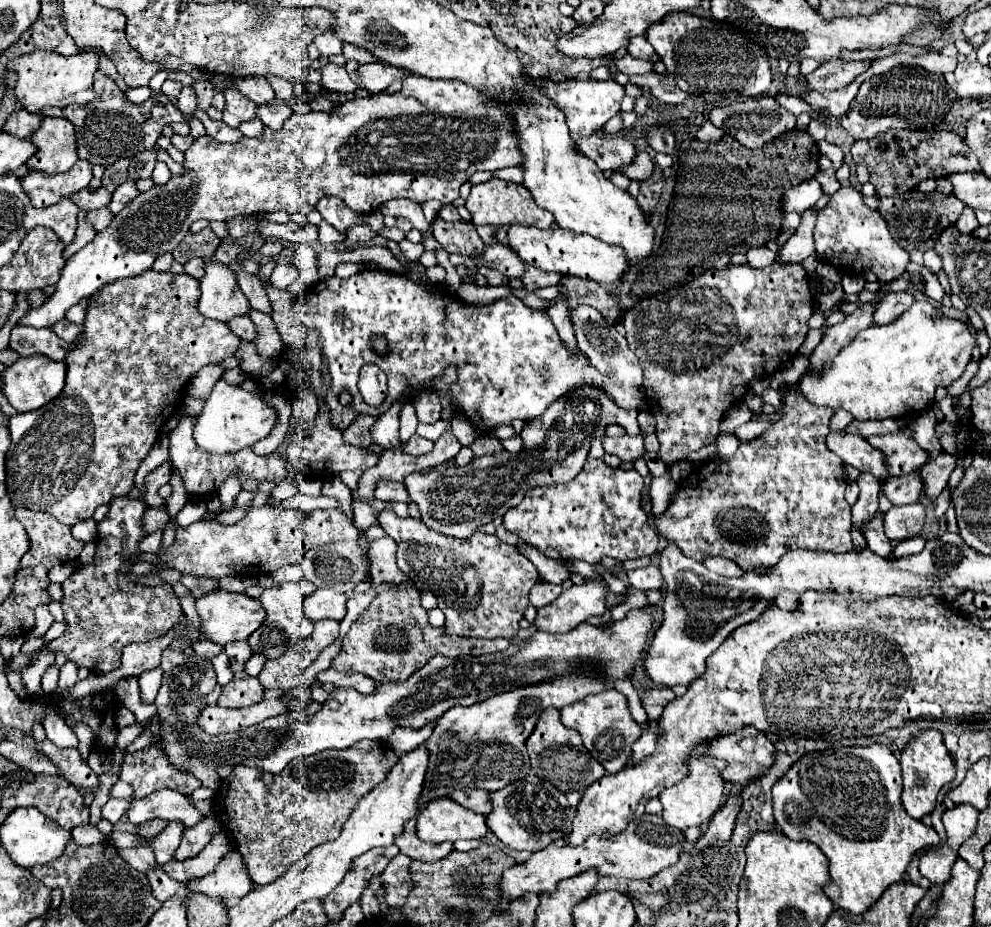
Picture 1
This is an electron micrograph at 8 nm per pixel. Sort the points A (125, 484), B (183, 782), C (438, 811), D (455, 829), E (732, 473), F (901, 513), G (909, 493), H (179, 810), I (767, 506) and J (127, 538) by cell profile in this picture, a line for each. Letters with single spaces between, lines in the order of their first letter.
A
B
C D
E I
F
G
H
J

